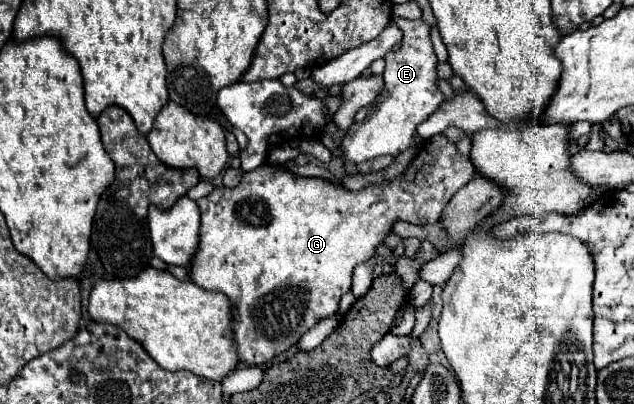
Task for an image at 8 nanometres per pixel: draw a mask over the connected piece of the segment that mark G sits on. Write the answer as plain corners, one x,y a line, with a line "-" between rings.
434,135
434,139
426,141
424,147
420,149
420,153
410,161
410,165
406,167
406,171
402,175
398,175
398,179
394,181
388,181
388,183
378,183
378,185
368,185
364,189
358,189
358,191
350,191
342,185
334,185
326,179
320,179
320,177
300,177
288,169
284,169
282,165
260,165
256,167
254,171
248,171
242,175
242,181
238,187
234,189
228,189
228,187
216,187
208,197
202,197
198,199
198,207
200,207
200,213
202,213
202,225
200,225
200,245
198,245
198,253
196,253
196,259
194,263
190,265
190,279
194,283
198,283
200,287
204,289
210,289
210,291
222,291
224,295
230,297
232,305
234,305
234,333
236,333
236,345
238,345
238,355
240,355
240,361
242,363
248,363
248,365
262,365
266,361
270,361
272,357
284,353
286,349
290,349
310,327
314,327
320,319
324,317
330,317
338,311
338,303
340,303
340,297
344,293
350,291
352,287
352,271
356,265
360,263
366,263
374,257
374,251
376,247
384,241
386,235
390,235
392,231
392,225
402,219
402,221
408,221
408,223
416,223
416,225
426,225
426,223
438,223
440,219
440,213
444,209
444,205
452,199
452,195
464,187
470,179
474,177
474,165
470,163
468,157
464,157
458,149
456,149
456,143
452,143
450,139
446,139
444,135

